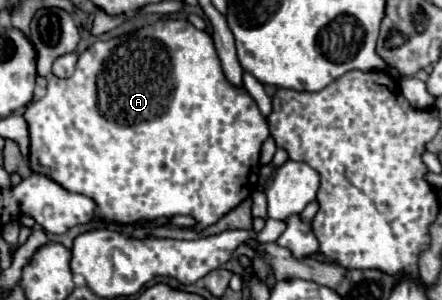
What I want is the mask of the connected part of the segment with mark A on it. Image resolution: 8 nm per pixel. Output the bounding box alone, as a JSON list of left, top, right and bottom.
[24,20,270,232]

